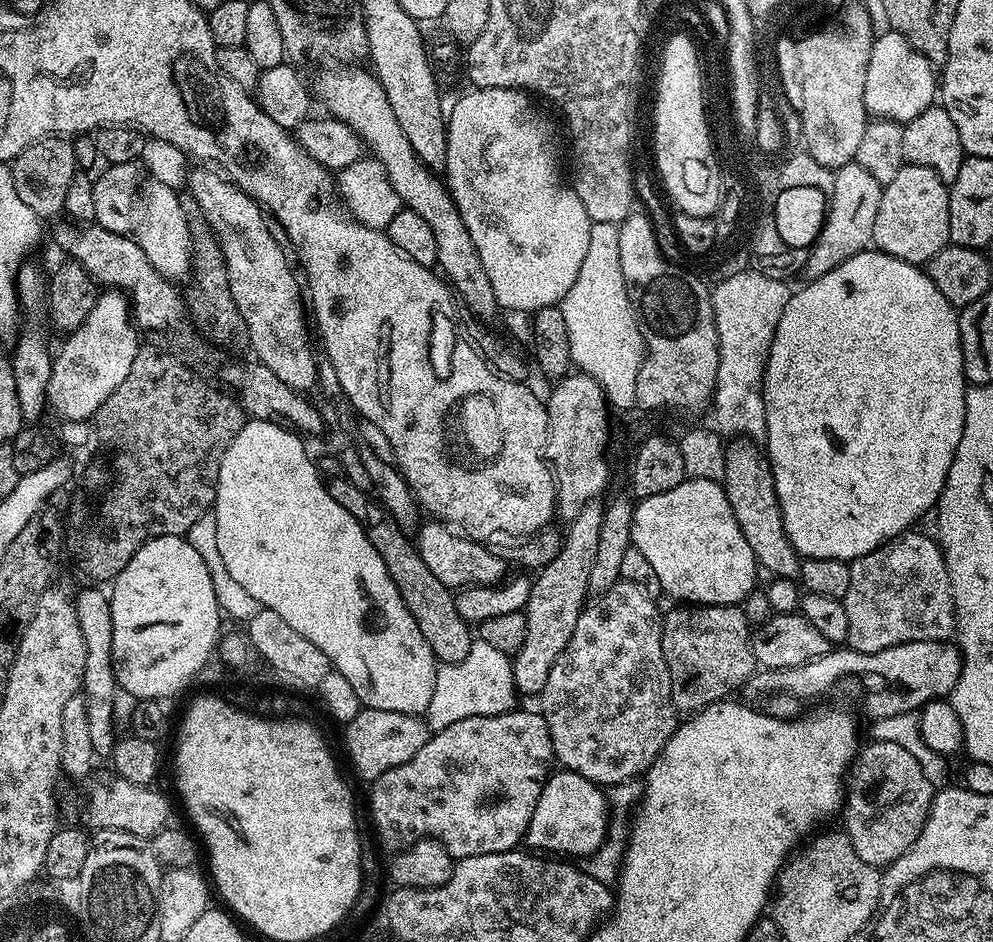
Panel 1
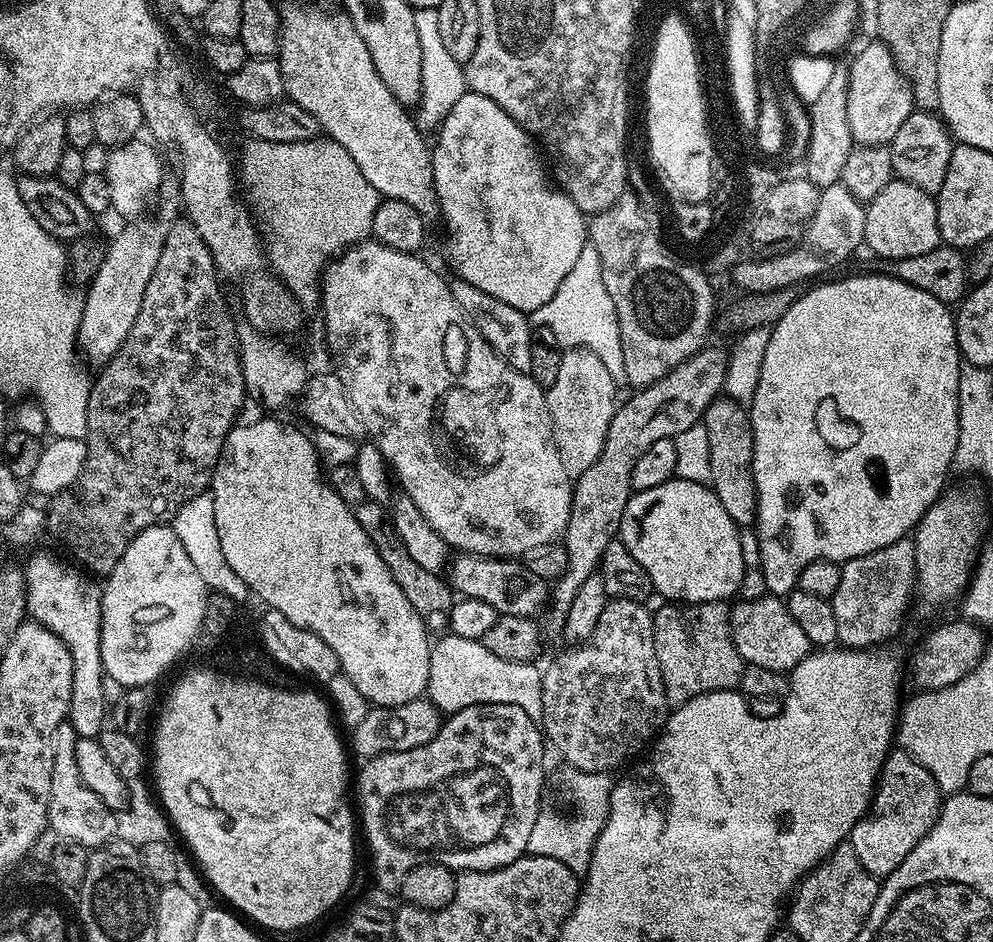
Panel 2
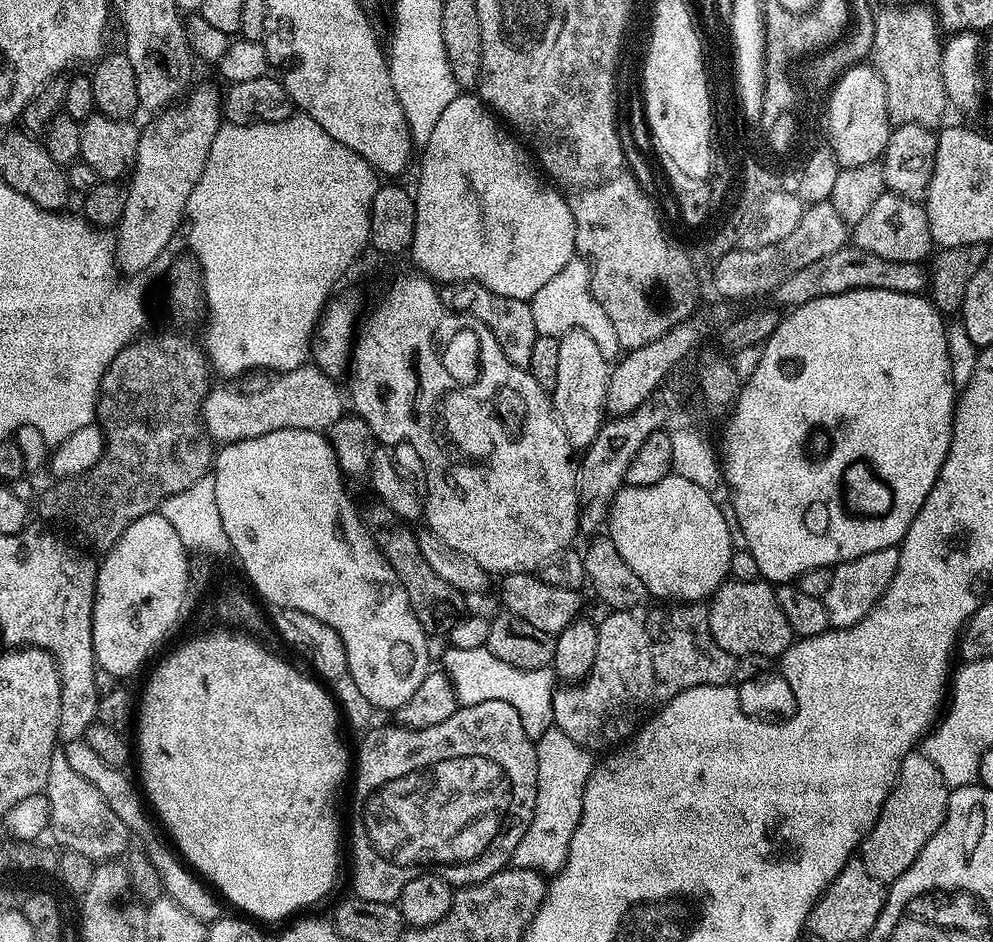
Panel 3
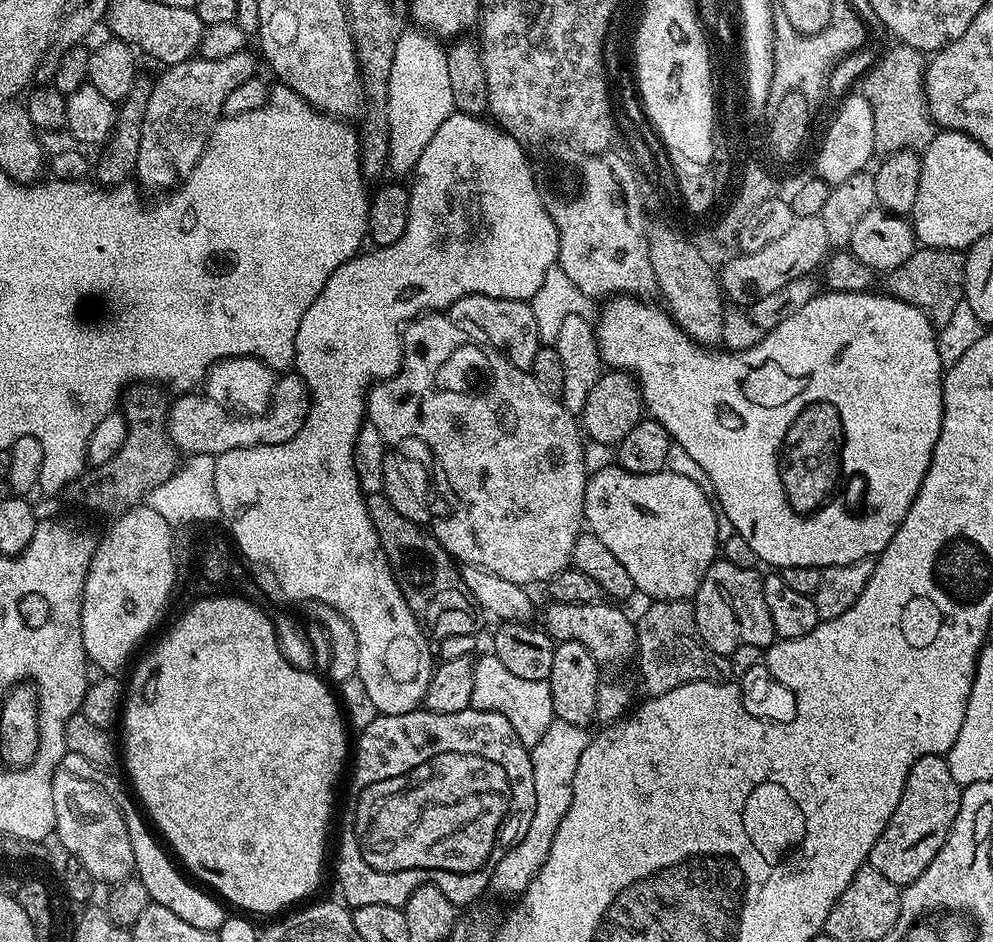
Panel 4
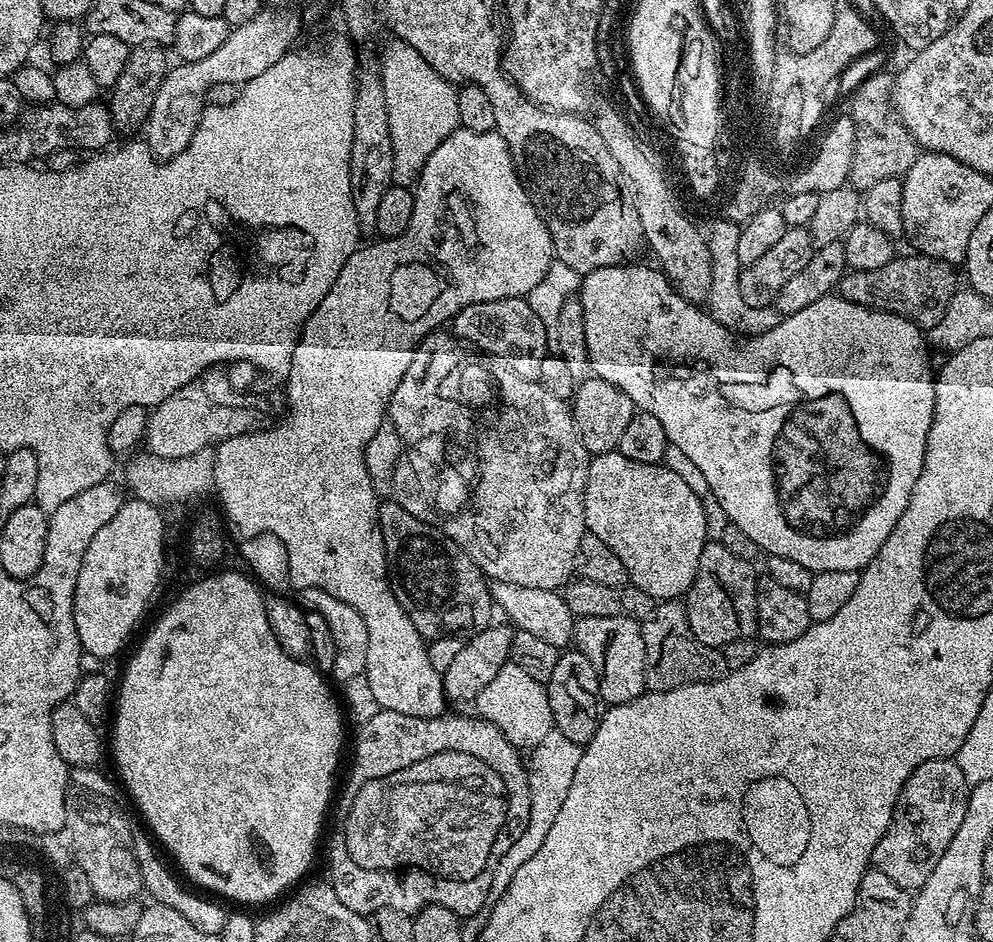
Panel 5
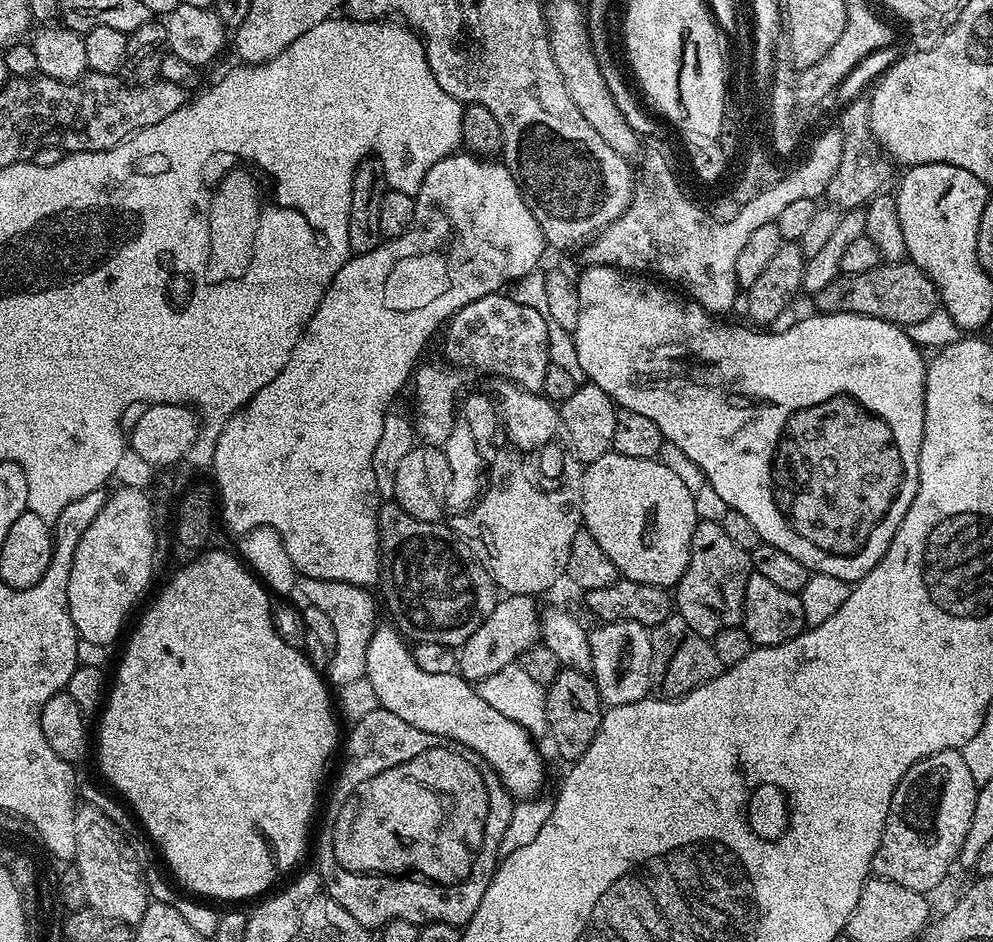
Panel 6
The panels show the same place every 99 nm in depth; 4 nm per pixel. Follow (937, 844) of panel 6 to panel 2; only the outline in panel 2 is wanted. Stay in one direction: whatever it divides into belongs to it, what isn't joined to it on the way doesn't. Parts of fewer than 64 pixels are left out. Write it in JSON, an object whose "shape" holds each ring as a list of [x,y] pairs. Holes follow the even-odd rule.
{"shape":[[[903,750],[889,751],[880,771],[880,779],[876,781],[876,791],[872,798],[872,806],[854,826],[850,843],[854,854],[858,854],[858,862],[866,866],[871,876],[883,878],[889,876],[926,838],[926,834],[934,826],[940,816],[942,793],[934,782],[930,770],[922,766],[909,752]]]}

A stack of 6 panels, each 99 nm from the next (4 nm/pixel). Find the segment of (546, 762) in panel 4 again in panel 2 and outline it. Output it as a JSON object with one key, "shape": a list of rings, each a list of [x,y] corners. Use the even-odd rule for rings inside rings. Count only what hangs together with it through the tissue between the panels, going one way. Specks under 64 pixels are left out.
{"shape":[[[571,771],[566,786],[576,799],[576,817],[566,818],[562,814],[543,809],[527,842],[527,853],[538,857],[552,857],[569,866],[576,875],[585,875],[592,860],[593,846],[605,828],[609,816],[610,794],[615,784],[613,775],[607,772]]]}

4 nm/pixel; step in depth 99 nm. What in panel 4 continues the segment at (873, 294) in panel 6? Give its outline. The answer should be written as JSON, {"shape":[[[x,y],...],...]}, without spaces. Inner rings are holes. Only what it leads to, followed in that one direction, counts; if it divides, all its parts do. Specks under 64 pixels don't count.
{"shape":[[[917,247],[898,270],[883,277],[883,291],[898,298],[926,314],[926,318],[937,329],[946,326],[954,309],[964,303],[964,279],[966,278],[966,255],[963,251],[950,248]]]}

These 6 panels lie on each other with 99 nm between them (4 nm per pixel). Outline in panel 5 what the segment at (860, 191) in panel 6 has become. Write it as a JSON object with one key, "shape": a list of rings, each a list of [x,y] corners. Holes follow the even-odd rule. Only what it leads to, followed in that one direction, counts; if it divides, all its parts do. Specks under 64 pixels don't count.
{"shape":[[[873,71],[872,76],[866,78],[851,93],[852,109],[850,115],[852,125],[856,131],[852,165],[848,171],[851,187],[863,190],[882,182],[886,178],[903,177],[914,166],[918,155],[916,139],[910,130],[900,121],[892,107],[892,81],[887,71]]]}

